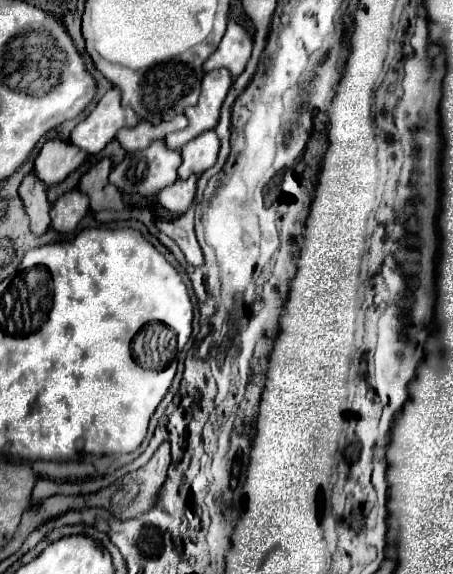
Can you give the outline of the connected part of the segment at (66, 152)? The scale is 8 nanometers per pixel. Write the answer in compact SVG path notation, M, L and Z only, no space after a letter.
M47 140L35 160L35 174L39 174L39 178L47 186L59 184L73 170L77 170L85 158L87 158L87 152L79 150L71 142Z

